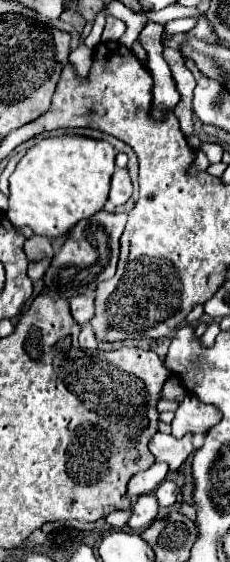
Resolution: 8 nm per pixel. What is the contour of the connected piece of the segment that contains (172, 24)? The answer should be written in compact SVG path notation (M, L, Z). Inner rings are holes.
M187 17L187 19L175 19L175 21L167 21L163 27L167 29L167 33L179 33L179 31L189 31L195 27L195 19Z

